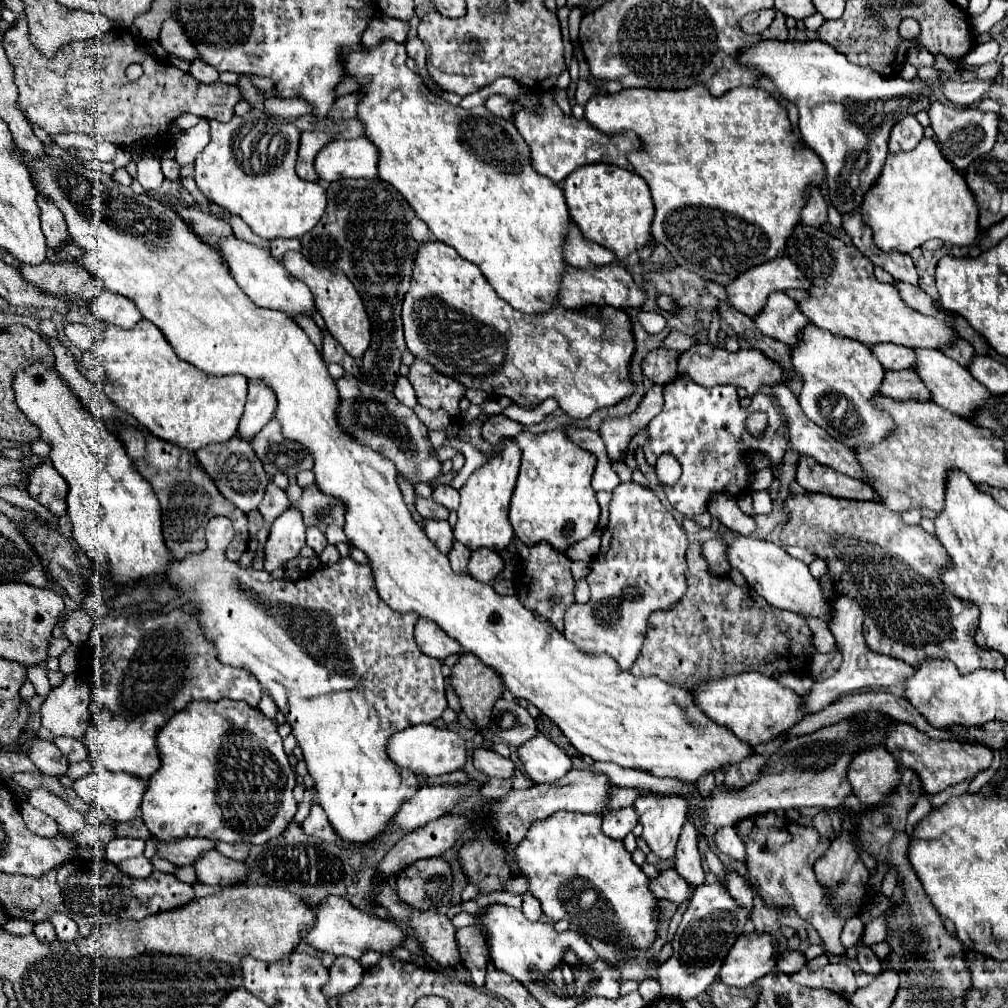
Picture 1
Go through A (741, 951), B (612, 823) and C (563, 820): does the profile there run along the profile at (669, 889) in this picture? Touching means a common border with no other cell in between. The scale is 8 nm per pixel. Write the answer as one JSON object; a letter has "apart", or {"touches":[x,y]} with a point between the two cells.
{"A":"apart","B":"apart","C":{"touches":[652,890]}}

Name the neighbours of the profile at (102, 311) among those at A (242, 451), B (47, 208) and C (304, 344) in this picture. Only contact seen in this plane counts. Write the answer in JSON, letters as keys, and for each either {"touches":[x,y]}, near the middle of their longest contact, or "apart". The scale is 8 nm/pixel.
{"A":"apart","B":"apart","C":{"touches":[128,299]}}

